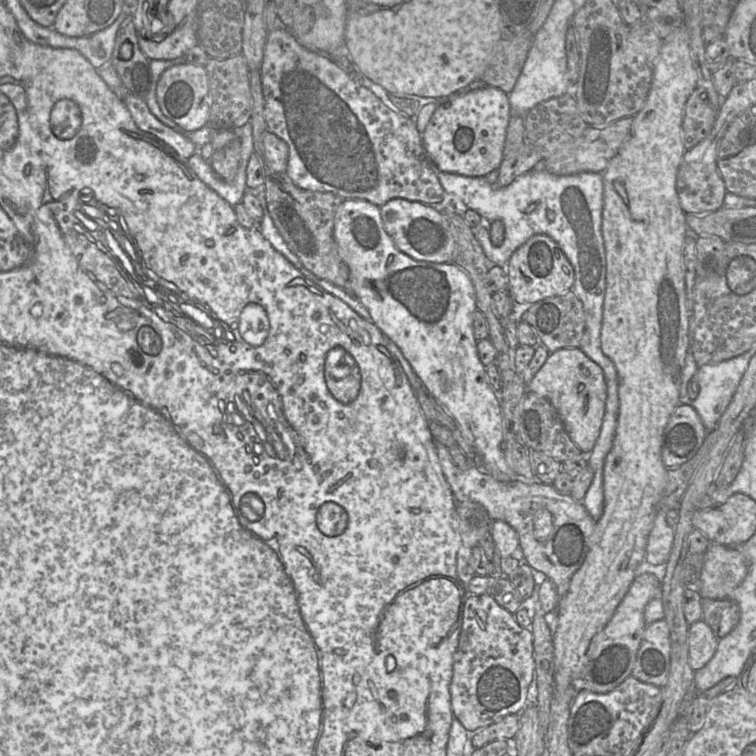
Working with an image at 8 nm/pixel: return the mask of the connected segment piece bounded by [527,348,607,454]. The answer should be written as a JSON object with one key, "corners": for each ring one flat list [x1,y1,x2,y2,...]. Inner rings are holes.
{"corners":[[564,348,551,352,531,382,527,391,548,400,561,417,565,430,574,444,589,454,600,434,605,413,607,386,601,367,579,348]]}

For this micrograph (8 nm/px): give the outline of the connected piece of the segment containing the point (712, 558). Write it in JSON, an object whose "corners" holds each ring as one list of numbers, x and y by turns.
{"corners":[[712,543,704,555,699,593,702,598,726,599,743,582,748,571,748,558,738,547]]}

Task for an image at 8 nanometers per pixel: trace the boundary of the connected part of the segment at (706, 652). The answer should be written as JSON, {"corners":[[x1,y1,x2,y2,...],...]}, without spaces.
{"corners":[[703,620,689,624,688,658,689,665,695,671,704,667,713,657,719,638]]}

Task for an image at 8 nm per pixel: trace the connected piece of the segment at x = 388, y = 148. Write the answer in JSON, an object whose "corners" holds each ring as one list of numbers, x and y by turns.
{"corners":[[283,26,268,33,260,67,267,130,288,146,286,175,299,188,329,192,342,199,365,200,378,207,392,199,440,205,445,191,430,162,413,118,385,104,329,56,304,47]]}

